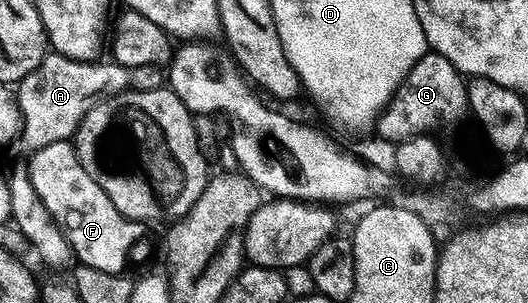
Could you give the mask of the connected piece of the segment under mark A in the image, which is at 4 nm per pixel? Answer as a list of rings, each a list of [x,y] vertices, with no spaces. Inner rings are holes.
[[[51,50],[40,65],[17,84],[21,121],[17,144],[24,148],[24,153],[36,152],[53,142],[71,140],[95,104],[132,87],[132,69],[103,59],[78,60]]]

